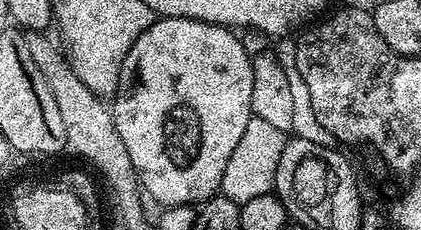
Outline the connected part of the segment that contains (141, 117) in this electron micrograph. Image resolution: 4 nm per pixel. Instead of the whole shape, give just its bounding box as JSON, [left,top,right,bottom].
[111,16,253,208]

